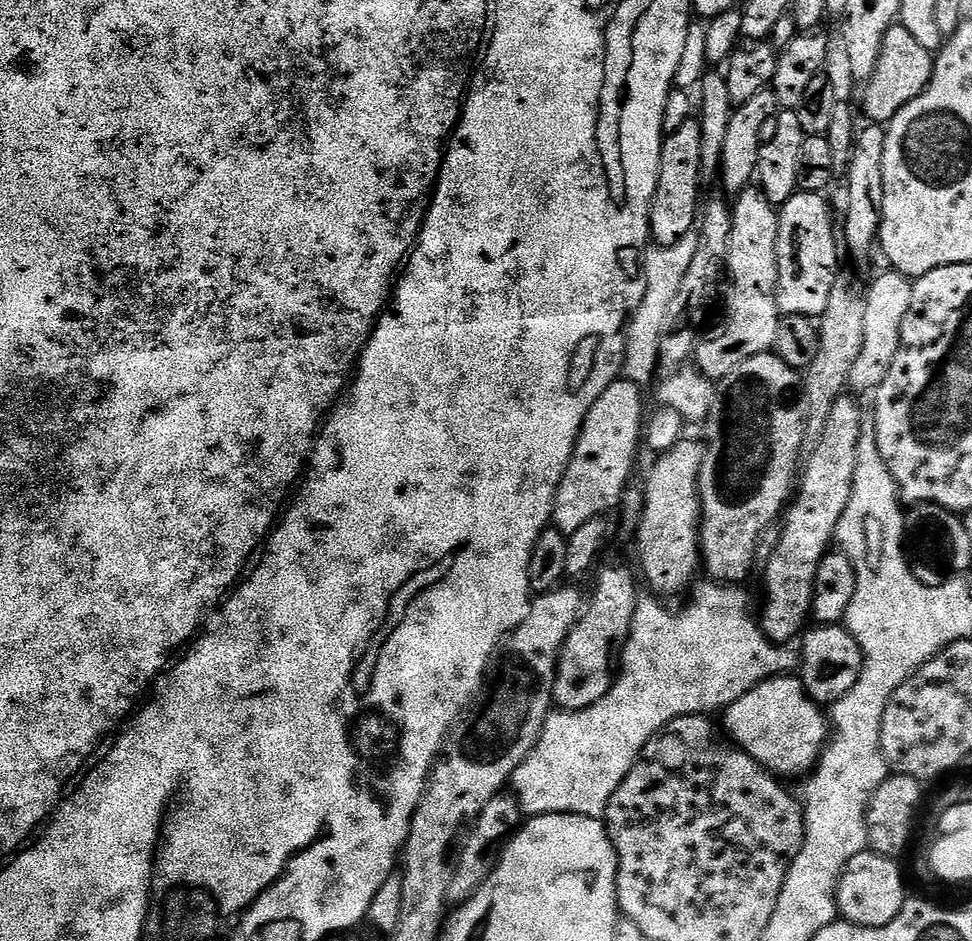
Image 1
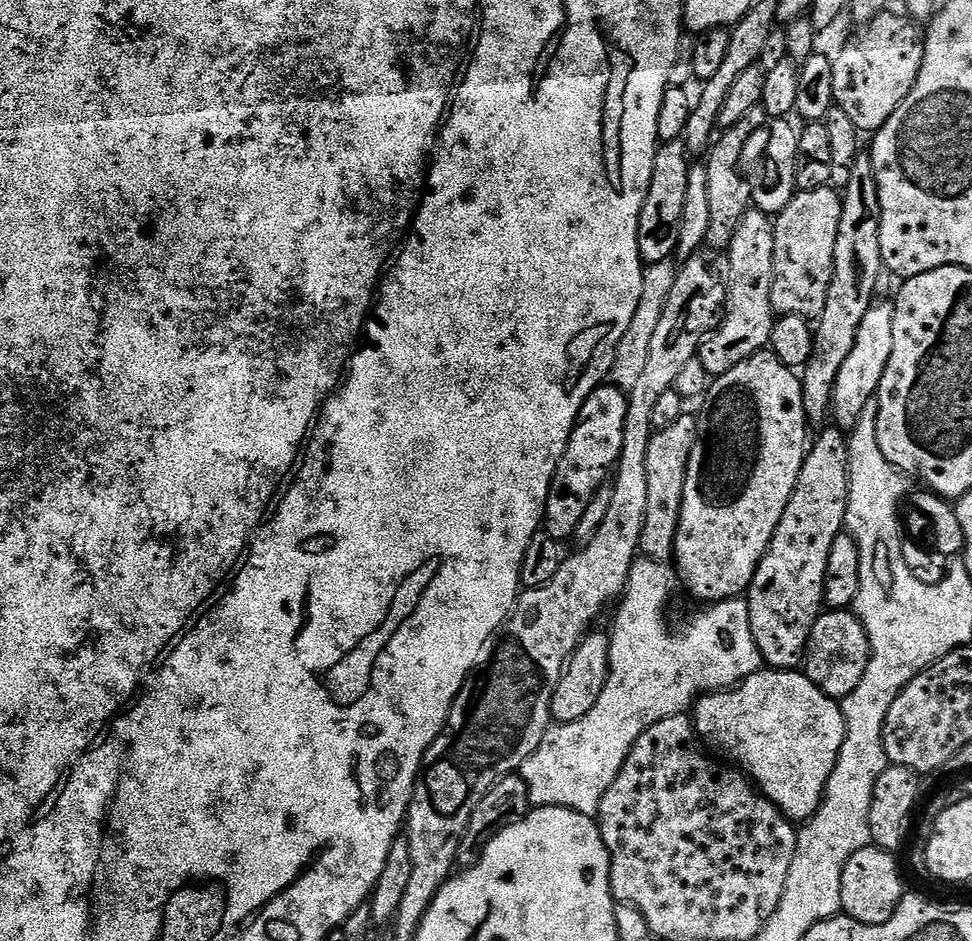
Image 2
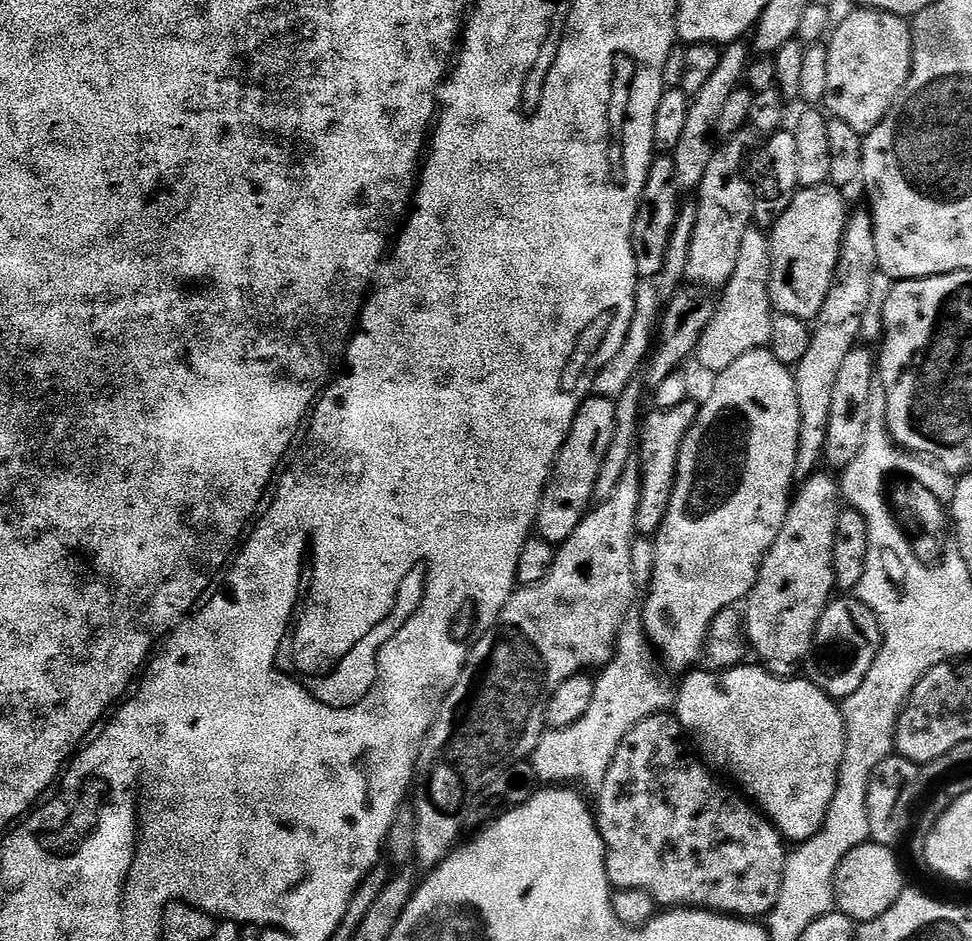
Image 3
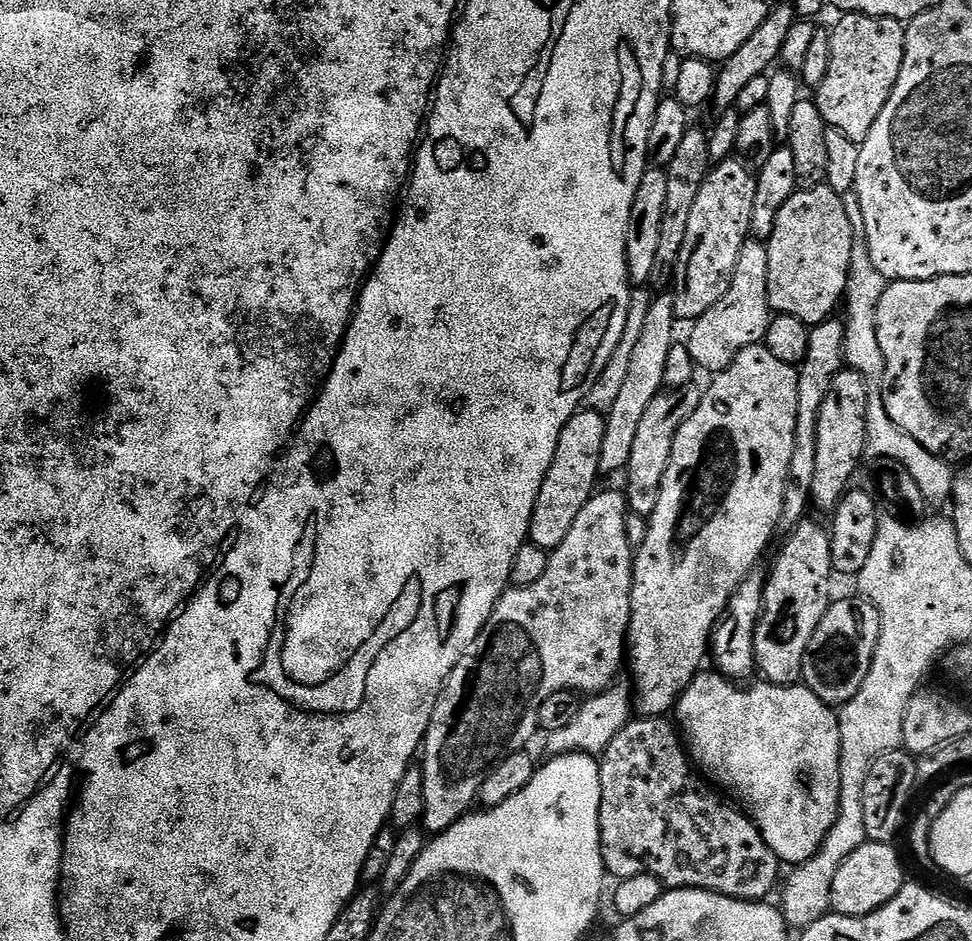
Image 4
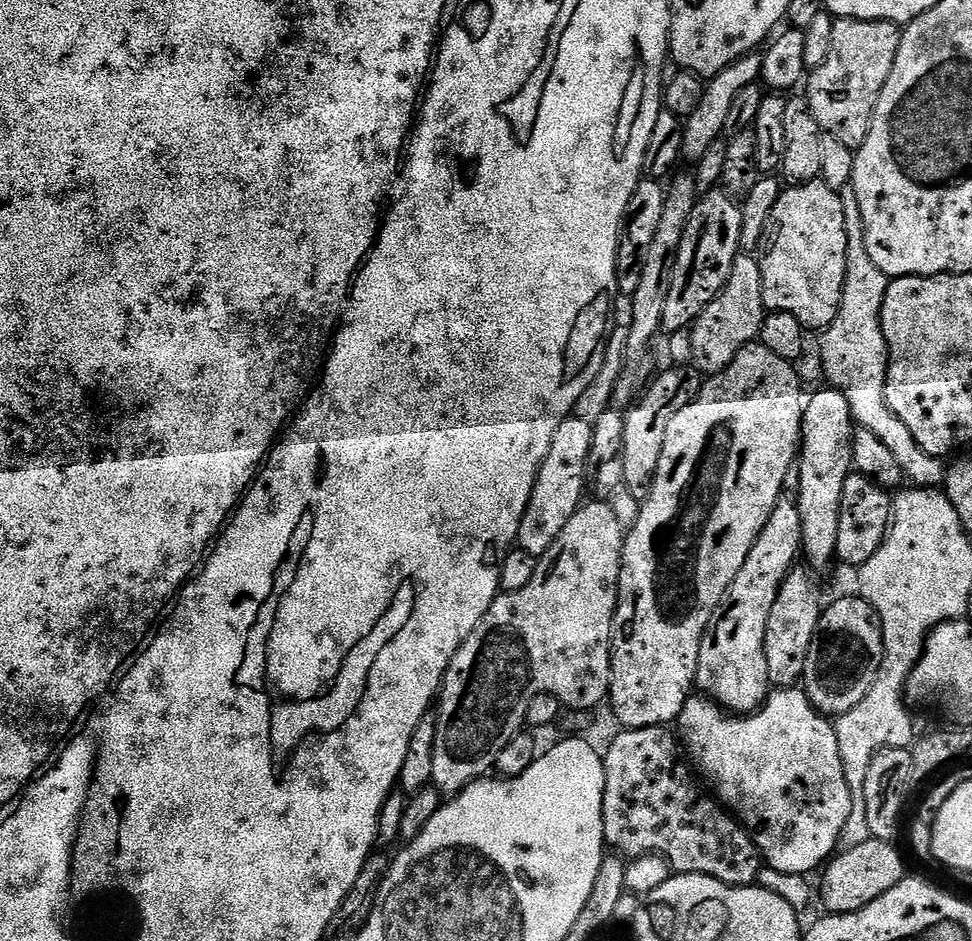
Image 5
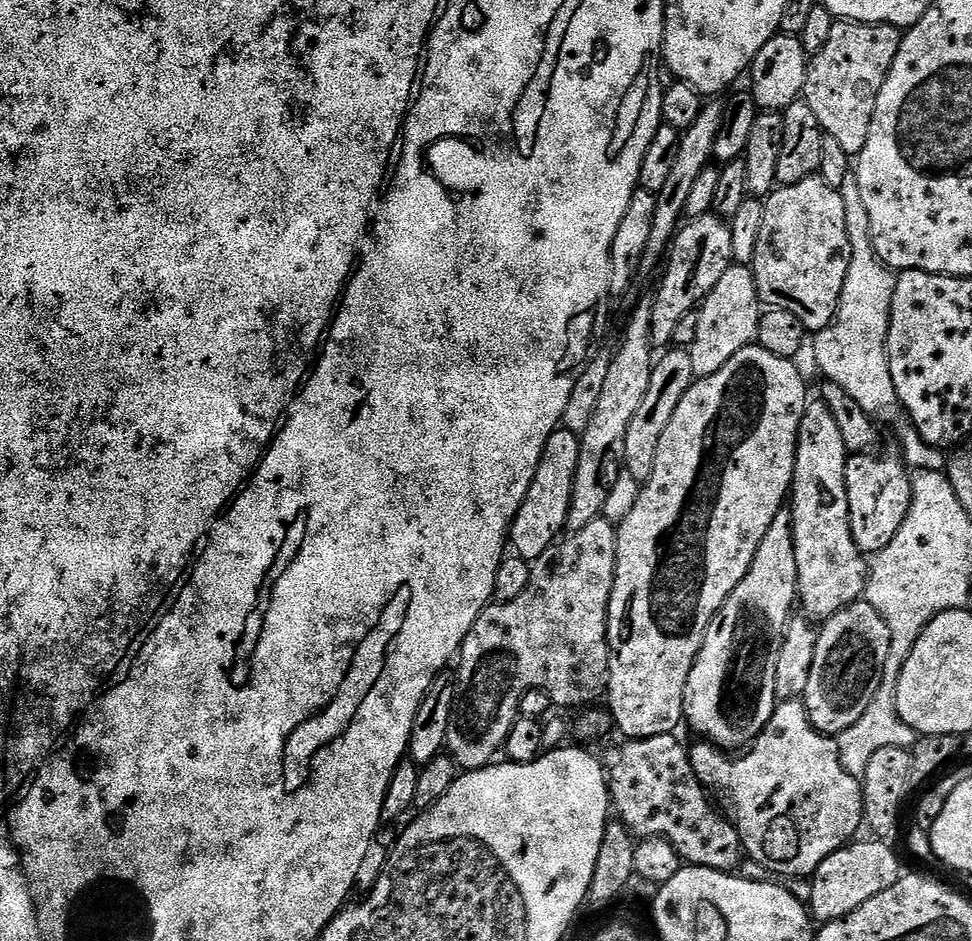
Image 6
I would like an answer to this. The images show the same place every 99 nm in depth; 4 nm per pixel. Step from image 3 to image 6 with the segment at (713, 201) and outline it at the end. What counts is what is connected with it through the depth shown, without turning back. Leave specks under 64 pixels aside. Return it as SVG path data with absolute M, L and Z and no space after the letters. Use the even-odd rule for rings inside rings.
M715 214L697 216L689 219L677 231L666 256L664 277L660 280L660 289L651 297L653 321L650 322L650 334L653 345L672 344L674 330L686 314L697 311L704 299L718 286L722 274L734 263L730 250L730 227ZM689 223L689 224L688 224ZM688 224L688 225L687 225ZM668 264L668 269L667 268Z

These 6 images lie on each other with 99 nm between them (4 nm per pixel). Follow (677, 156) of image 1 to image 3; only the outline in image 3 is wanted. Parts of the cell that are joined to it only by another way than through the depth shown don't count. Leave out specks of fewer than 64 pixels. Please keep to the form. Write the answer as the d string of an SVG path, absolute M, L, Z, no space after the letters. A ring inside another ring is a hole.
M657 155L648 171L646 186L632 231L634 262L641 280L655 281L659 277L662 266L666 262L666 246L670 246L670 234L674 234L674 222L678 222L681 207L682 193L676 187L674 162L671 155Z

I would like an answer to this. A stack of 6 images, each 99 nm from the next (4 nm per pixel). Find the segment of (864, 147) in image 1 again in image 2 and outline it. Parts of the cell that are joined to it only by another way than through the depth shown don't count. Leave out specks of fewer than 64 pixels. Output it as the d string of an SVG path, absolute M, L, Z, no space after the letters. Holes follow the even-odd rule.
M862 154L856 159L854 174L850 174L848 187L843 189L842 222L838 222L838 242L834 248L834 270L832 282L826 298L826 306L818 317L818 323L814 331L814 355L810 362L805 364L800 376L802 386L802 402L806 406L806 414L809 421L828 420L832 410L832 391L834 382L838 382L838 370L842 370L842 362L854 350L854 342L858 338L858 326L862 326L862 318L866 318L866 310L870 310L876 296L878 278L885 271L882 262L882 242L880 241L880 219L882 218L882 206L878 198L878 182L872 169L872 161L867 155Z

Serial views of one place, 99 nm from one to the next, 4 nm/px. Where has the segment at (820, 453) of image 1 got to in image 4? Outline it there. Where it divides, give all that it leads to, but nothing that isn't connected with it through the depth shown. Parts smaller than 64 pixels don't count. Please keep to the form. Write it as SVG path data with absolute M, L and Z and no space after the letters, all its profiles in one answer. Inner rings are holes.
M806 518L793 532L787 533L784 545L772 564L772 573L769 571L764 585L764 609L760 620L756 623L756 637L754 650L756 651L756 666L761 676L767 683L796 686L801 683L804 675L804 659L806 650L810 646L810 638L814 638L814 630L818 630L818 622L826 614L832 592L832 555L830 542L832 537L829 529L820 524L815 524L812 518Z

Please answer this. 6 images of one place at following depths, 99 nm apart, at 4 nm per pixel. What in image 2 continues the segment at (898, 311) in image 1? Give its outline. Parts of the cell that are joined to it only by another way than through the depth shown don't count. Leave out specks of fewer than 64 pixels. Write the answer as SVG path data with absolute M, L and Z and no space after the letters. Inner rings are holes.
M876 302L870 310L866 310L866 318L862 318L862 326L858 326L854 350L850 350L846 362L842 362L842 370L838 370L838 382L834 382L830 416L835 427L841 430L856 427L858 418L862 418L862 410L866 410L866 402L870 402L880 389L890 354L894 354L894 310L891 303Z

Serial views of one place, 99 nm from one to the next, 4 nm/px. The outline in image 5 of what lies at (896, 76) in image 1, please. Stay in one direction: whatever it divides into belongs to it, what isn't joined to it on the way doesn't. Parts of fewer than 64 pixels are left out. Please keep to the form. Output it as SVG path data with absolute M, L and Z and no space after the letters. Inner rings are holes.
M837 19L832 25L834 38L830 46L830 58L822 62L822 66L811 69L807 77L808 92L806 99L821 132L834 134L838 142L850 146L853 150L866 142L866 134L870 134L872 115L878 106L878 98L882 94L882 86L886 86L886 78L890 78L890 70L894 70L894 58L898 58L901 25L892 24L888 20L845 20Z

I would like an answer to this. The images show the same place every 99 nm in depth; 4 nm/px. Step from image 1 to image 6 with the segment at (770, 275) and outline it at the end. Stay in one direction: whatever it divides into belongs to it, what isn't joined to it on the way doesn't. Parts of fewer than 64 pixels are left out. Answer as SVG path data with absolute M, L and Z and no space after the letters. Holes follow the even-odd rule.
M732 263L698 309L698 331L694 333L694 342L688 348L697 378L718 374L718 370L722 370L722 366L738 354L738 350L749 347L755 341L761 311L762 301L751 267Z

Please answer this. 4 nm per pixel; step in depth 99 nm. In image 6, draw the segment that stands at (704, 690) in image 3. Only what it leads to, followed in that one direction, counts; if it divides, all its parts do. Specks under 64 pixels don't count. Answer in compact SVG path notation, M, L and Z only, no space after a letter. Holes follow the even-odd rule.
M800 700L777 703L770 722L741 755L744 757L728 760L728 756L727 751L707 742L696 742L688 748L698 782L711 793L717 805L723 808L724 804L723 811L735 824L747 859L766 866L766 870L774 870L780 876L811 877L830 854L853 843L855 832L864 824L864 789L857 777L846 774L835 739L813 726Z

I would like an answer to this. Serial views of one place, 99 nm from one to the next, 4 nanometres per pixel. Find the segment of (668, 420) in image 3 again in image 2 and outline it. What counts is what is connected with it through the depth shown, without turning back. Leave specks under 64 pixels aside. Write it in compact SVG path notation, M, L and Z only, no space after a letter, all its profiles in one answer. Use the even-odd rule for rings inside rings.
M685 414L678 418L678 422L674 422L674 426L657 430L650 438L650 451L646 454L646 478L649 482L646 522L640 539L640 552L643 555L665 562L673 559L690 456L694 454L701 435L702 428L698 420L696 424L691 414Z

